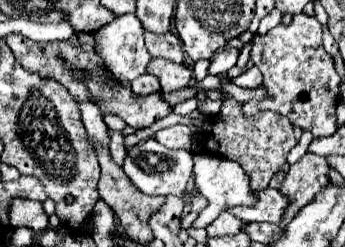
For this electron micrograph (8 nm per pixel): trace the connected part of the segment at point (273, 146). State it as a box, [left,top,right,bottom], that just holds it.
[200,99,296,191]

